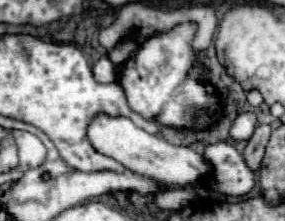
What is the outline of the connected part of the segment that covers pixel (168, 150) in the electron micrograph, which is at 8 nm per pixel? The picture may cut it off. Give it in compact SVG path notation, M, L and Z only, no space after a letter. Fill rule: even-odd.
M98 113L88 125L86 133L94 151L116 159L126 169L170 187L194 187L196 193L202 197L210 195L204 187L200 187L202 177L210 173L210 165L206 163L202 153L196 153L190 147L172 145L152 133L146 133L144 129L136 127L128 117L110 117L106 113Z

